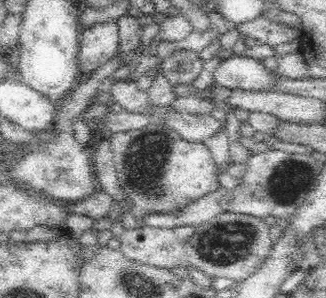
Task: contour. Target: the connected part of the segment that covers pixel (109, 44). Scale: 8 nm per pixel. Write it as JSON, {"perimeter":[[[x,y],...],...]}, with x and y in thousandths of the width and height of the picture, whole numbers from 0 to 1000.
{"perimeter":[[[347,67],[285,81],[245,111],[239,242],[248,262],[344,201],[362,151],[362,87]]]}

